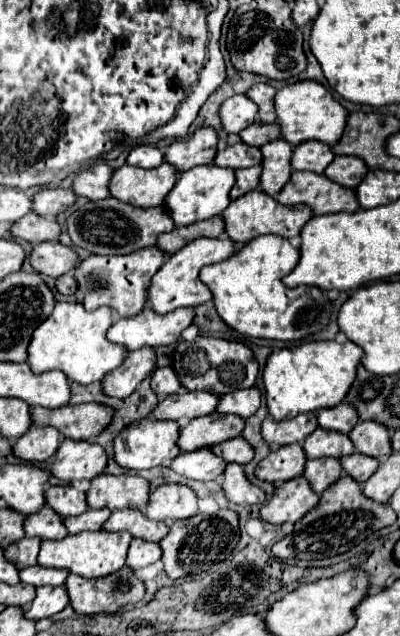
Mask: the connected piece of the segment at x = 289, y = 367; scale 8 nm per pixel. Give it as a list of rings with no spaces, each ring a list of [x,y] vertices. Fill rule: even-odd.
[[[310,341],[274,351],[262,373],[270,417],[276,421],[294,419],[300,413],[340,405],[356,381],[356,369],[362,357],[364,351],[352,341]]]

